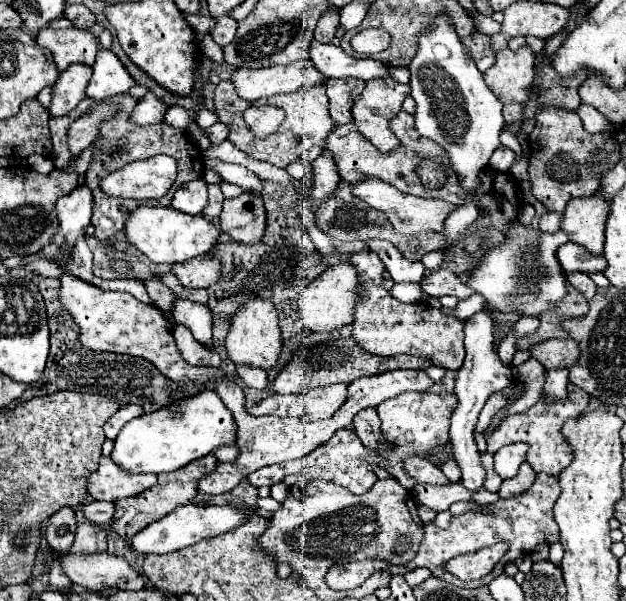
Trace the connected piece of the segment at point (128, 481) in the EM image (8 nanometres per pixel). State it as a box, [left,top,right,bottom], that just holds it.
[88,457,156,501]

